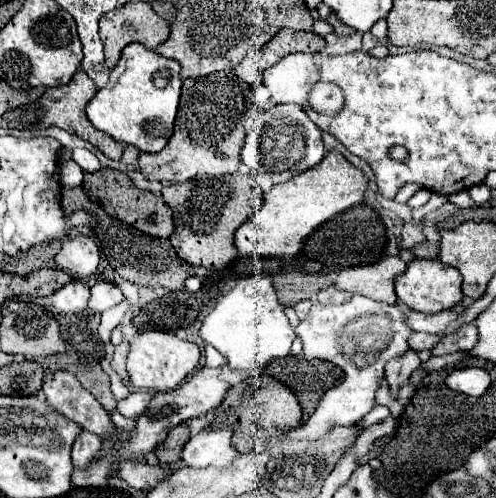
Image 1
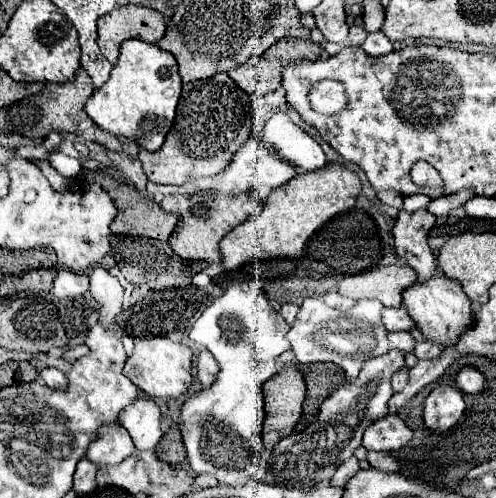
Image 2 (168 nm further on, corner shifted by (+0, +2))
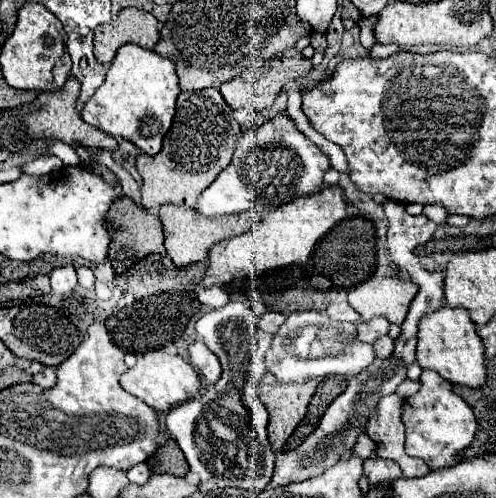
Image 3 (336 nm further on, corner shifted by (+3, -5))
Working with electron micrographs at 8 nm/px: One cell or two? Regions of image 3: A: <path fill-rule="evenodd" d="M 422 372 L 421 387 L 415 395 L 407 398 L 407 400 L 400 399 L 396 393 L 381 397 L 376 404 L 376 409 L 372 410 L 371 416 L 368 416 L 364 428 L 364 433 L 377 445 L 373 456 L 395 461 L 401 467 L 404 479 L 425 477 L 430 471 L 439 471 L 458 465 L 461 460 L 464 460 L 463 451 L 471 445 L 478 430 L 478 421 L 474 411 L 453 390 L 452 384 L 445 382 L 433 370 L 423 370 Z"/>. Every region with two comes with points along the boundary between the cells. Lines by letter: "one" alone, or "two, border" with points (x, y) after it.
A: two, border (404, 400), (400, 412), (405, 432), (403, 449), (418, 457), (430, 470)

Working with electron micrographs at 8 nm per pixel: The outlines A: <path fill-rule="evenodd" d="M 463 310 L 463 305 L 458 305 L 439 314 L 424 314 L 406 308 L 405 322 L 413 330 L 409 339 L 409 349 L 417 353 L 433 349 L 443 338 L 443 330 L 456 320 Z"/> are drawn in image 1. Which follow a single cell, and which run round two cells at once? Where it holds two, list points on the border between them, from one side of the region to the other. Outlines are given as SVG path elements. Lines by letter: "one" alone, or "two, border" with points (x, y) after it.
A: two, border (413, 332), (427, 332), (441, 333)

